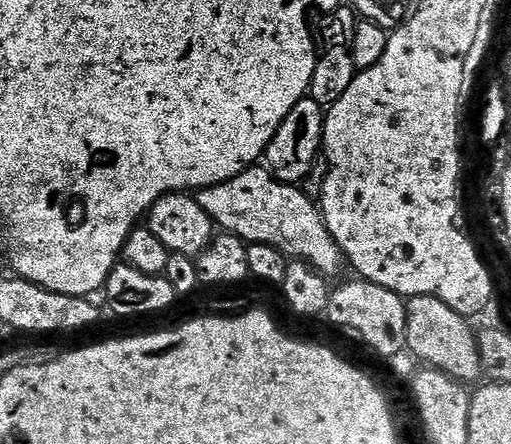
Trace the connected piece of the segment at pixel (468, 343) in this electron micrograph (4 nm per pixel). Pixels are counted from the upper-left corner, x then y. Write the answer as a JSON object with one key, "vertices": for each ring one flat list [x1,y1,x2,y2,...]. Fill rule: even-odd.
{"vertices":[[410,297,407,301,407,349,414,353,419,360,425,361,426,366,441,370,448,377,453,377,456,381,470,383,477,376,482,376,481,352,477,346,478,334,473,333,473,329,468,320,460,317,454,309,447,307,447,303,440,301,438,297]]}

